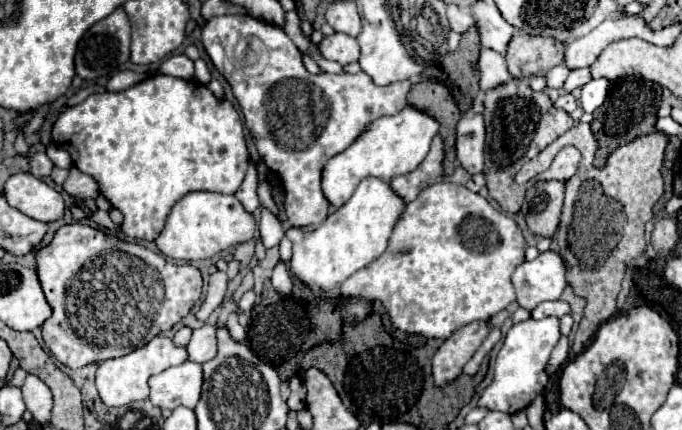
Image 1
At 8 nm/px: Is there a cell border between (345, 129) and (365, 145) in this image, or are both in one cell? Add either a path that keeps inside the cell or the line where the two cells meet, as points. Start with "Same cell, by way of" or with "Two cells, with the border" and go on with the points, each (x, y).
Two cells, with the border (332, 209), (321, 189), (322, 168), (328, 163), (330, 158), (349, 148), (368, 130), (374, 123), (374, 120), (384, 116), (395, 116), (407, 105)

